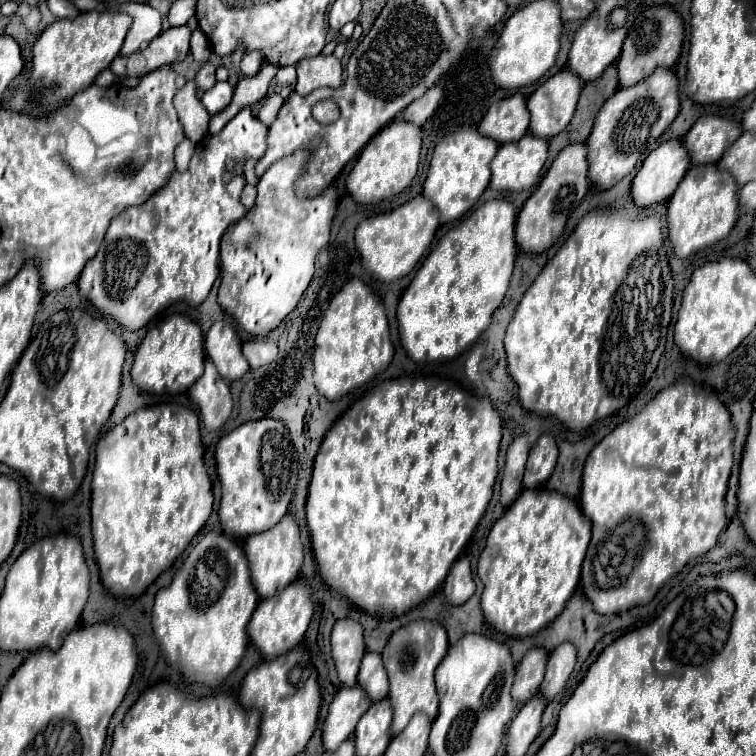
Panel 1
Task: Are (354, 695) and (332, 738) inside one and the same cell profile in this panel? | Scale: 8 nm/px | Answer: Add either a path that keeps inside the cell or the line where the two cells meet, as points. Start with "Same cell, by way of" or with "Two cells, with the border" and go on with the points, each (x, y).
Same cell, by way of (340, 712), (333, 728)

